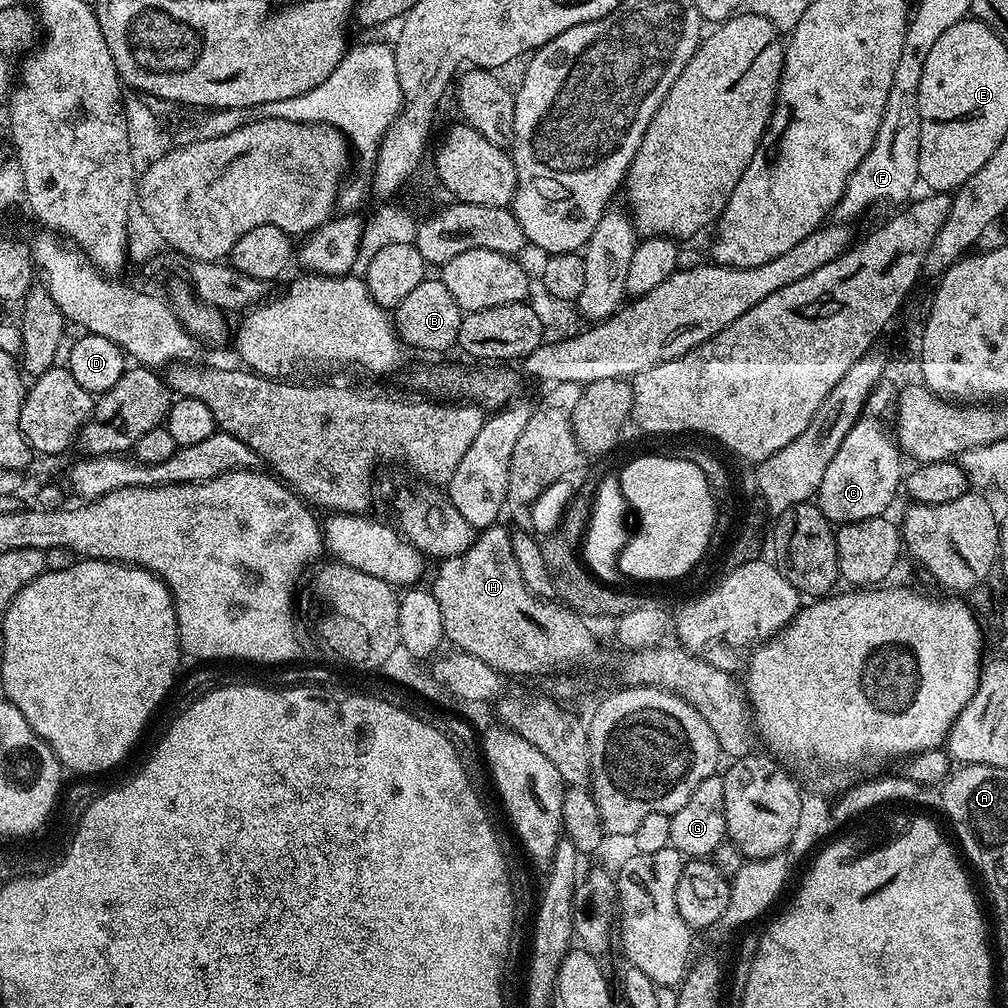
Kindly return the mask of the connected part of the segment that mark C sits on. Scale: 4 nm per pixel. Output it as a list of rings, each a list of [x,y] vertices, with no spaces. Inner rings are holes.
[[[882,382],[870,394],[864,407],[864,417],[855,424],[842,438],[842,446],[838,446],[838,454],[830,458],[830,466],[826,466],[826,474],[822,474],[818,507],[826,519],[833,525],[849,524],[866,518],[883,516],[889,510],[892,499],[902,488],[902,471],[900,460],[902,453],[894,439],[893,433],[884,429],[880,420],[872,416],[884,416],[893,411],[898,399],[897,389],[891,388],[888,382]]]

